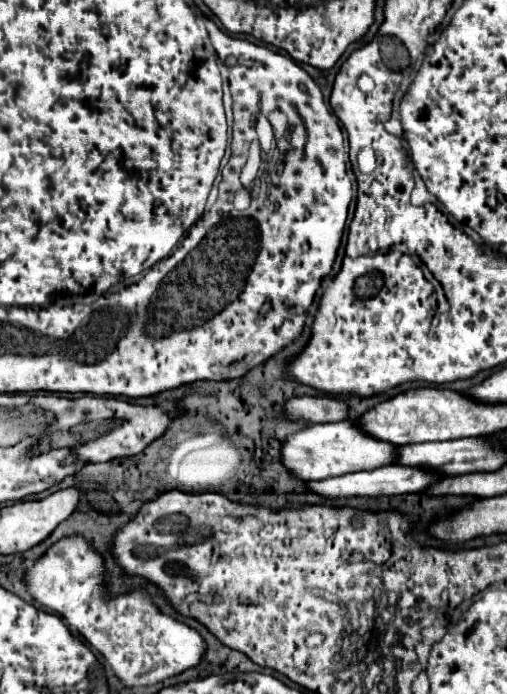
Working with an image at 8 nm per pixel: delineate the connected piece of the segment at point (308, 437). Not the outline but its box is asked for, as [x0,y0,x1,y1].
[280,420,396,480]

